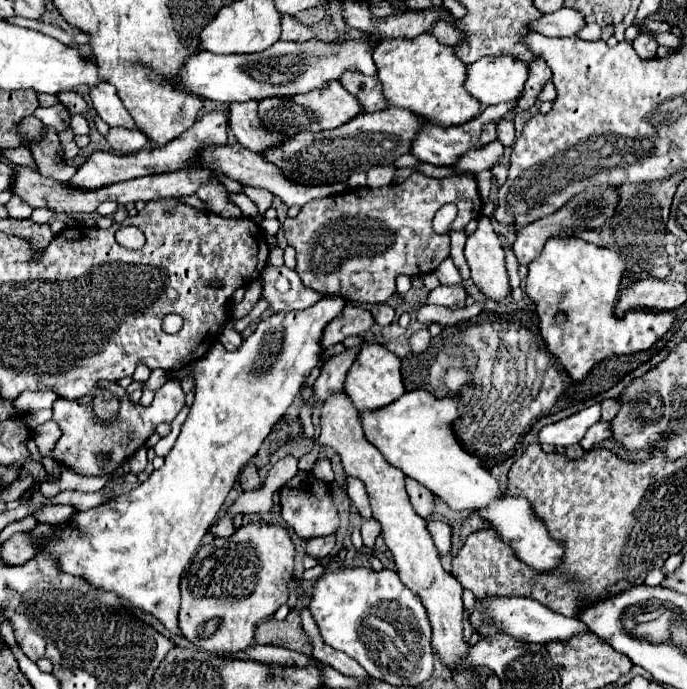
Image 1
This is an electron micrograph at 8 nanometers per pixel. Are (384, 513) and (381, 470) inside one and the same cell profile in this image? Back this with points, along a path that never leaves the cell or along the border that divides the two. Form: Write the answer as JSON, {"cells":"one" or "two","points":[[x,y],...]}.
{"cells":"one","points":[[385,491]]}

